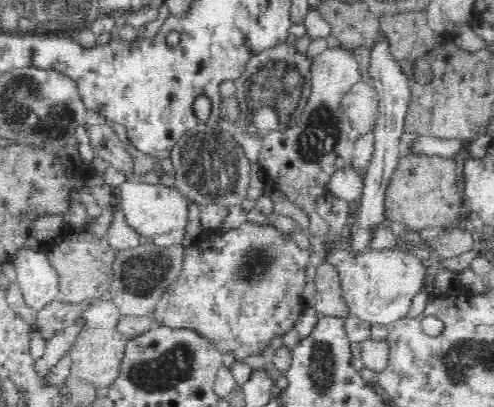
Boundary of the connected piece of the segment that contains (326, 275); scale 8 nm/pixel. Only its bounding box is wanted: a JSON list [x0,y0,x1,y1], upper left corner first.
[313,256,348,315]

